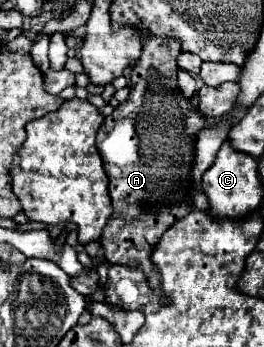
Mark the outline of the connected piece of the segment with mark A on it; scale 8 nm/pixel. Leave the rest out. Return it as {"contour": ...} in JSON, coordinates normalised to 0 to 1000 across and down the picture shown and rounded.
{"contour":[[[549,107],[542,147],[511,193],[496,199],[489,239],[489,285],[458,297],[413,337],[390,349],[383,389],[367,383],[367,429],[390,452],[390,476],[413,510],[413,556],[428,579],[428,625],[383,677],[383,706],[398,718],[398,741],[420,758],[489,764],[534,775],[557,798],[557,816],[610,867],[633,867],[610,833],[610,787],[572,752],[572,729],[617,671],[686,625],[701,625],[731,602],[731,470],[739,470],[739,412],[754,378],[784,366],[777,337],[723,303],[723,291],[670,256],[670,159],[686,153],[678,118],[648,107]]]}

